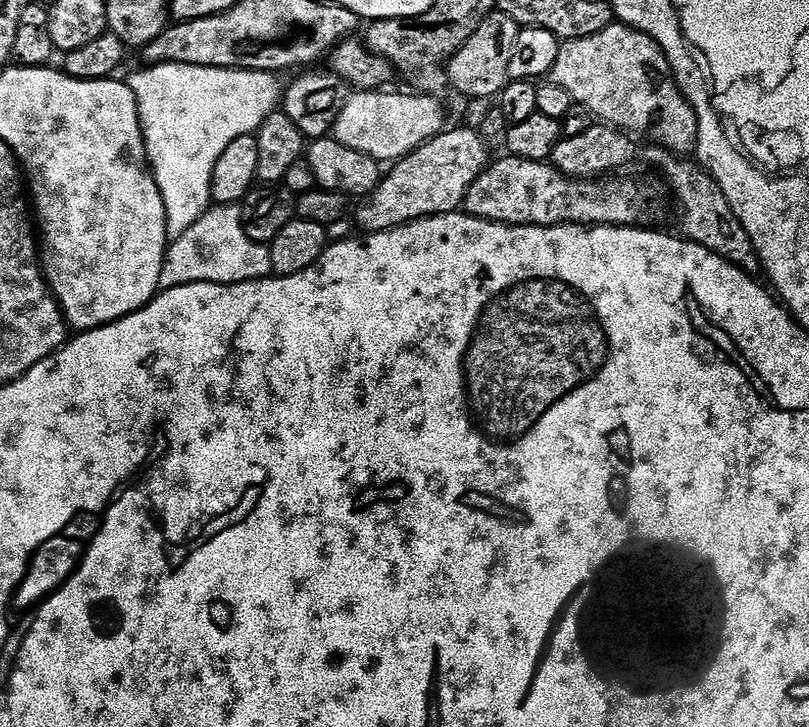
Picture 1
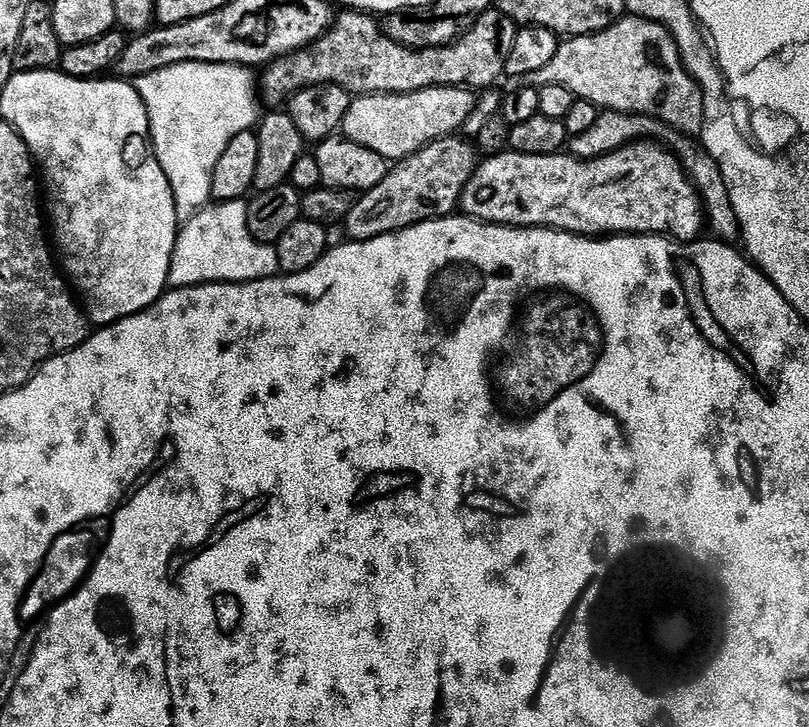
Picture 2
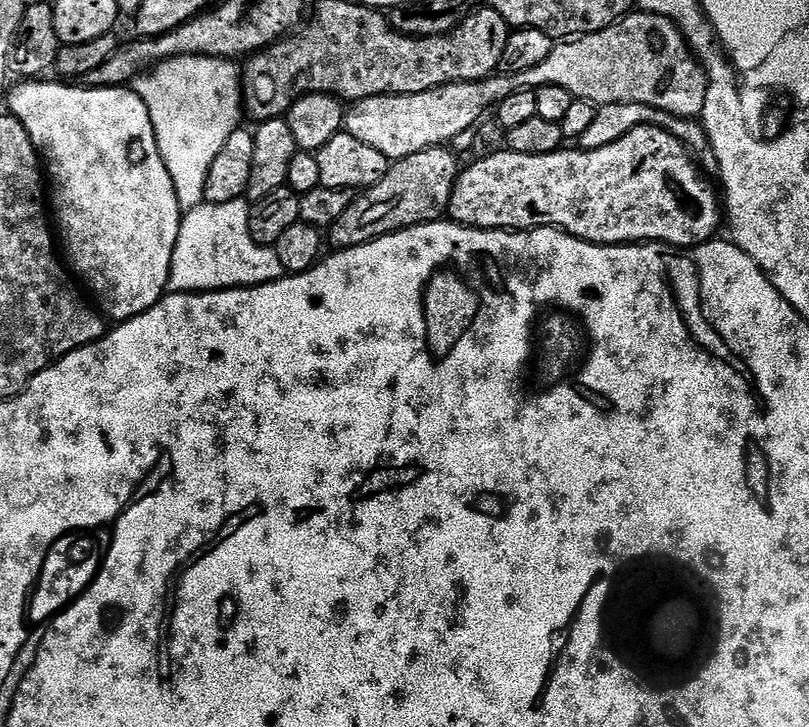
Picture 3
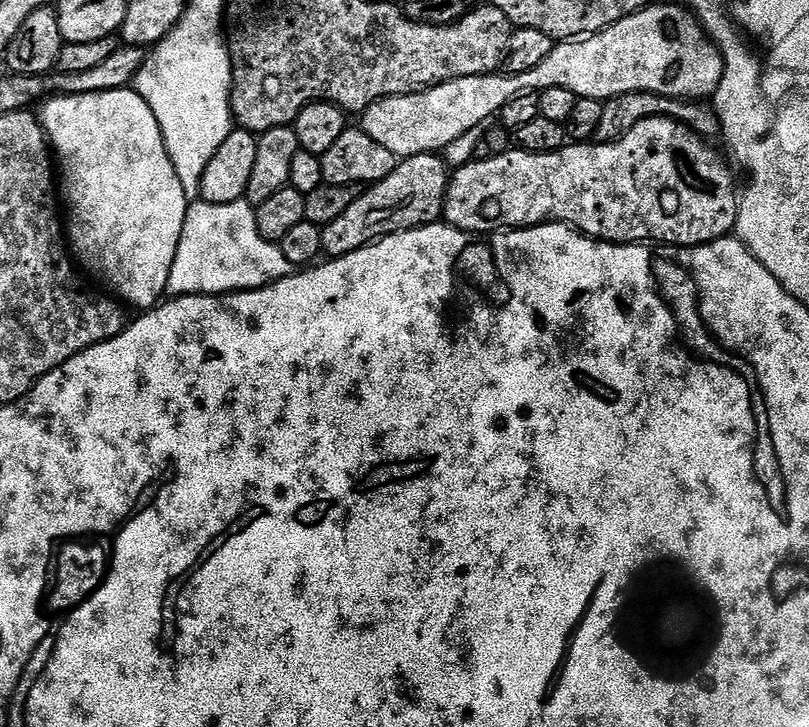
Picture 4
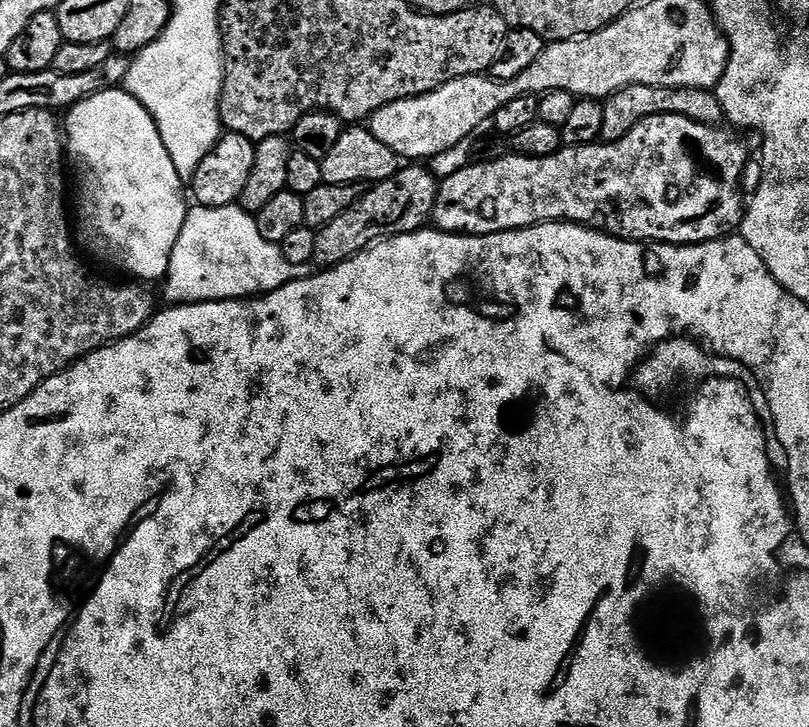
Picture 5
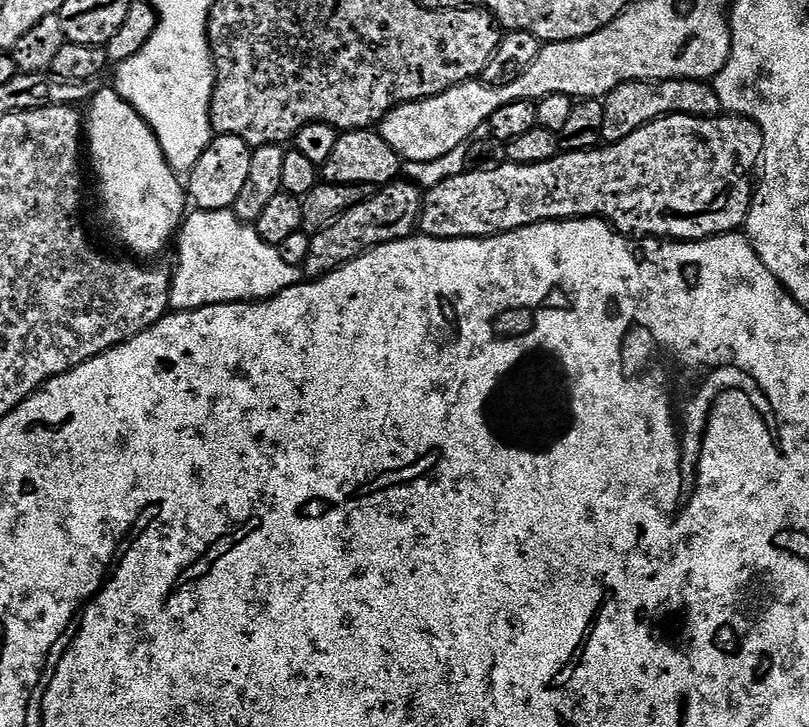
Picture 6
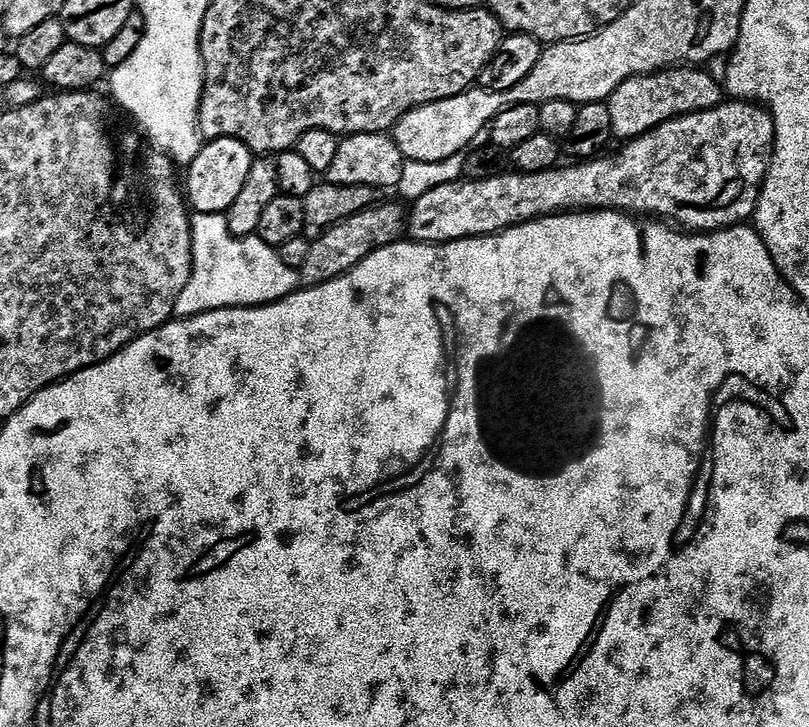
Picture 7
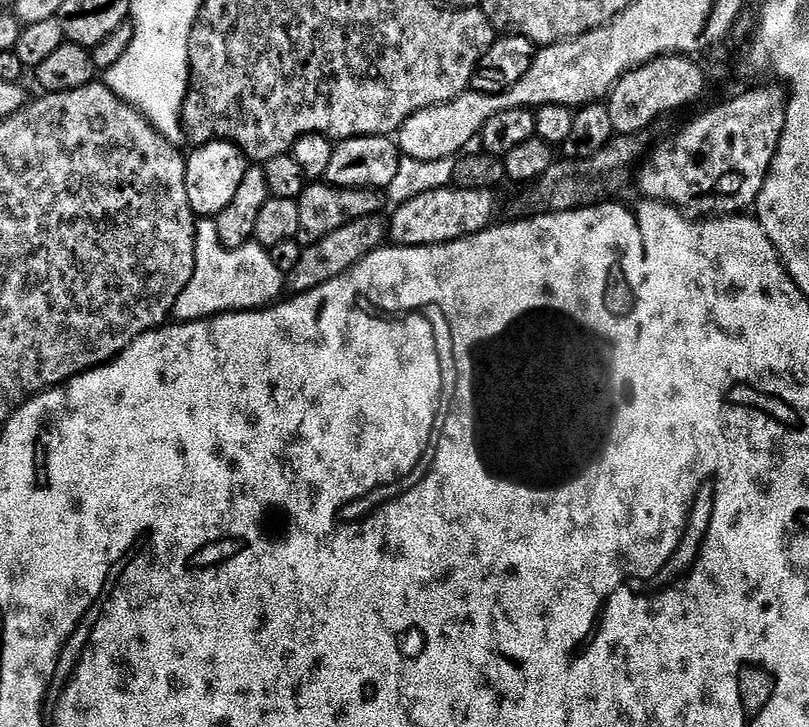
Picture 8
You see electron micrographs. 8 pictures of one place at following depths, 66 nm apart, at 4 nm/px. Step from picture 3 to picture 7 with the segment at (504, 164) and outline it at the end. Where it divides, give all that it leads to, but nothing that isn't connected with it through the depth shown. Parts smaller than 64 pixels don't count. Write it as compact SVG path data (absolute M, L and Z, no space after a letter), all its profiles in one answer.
M733 99L705 112L695 112L659 124L645 136L627 141L621 147L624 149L613 156L572 162L569 168L557 166L542 174L508 170L485 180L461 178L448 185L437 186L411 201L407 209L406 232L418 244L449 244L452 240L468 240L472 236L494 236L506 228L525 224L527 220L577 210L615 210L637 217L663 218L696 234L740 226L756 215L760 187L768 173L768 162L775 143L776 131L768 109L755 102Z

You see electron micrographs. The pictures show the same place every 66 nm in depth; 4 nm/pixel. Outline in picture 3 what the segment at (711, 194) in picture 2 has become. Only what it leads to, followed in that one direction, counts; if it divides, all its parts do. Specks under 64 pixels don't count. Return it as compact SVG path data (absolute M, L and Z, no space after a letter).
M645 104L599 105L596 109L594 122L590 122L590 126L580 135L578 144L585 152L598 150L602 146L610 146L614 142L618 142L618 138L630 134L630 130L634 130L638 126L654 126L658 130L666 130L666 134L670 134L682 142L684 149L690 153L693 160L696 161L697 165L699 165L705 173L719 173L720 163L714 154L714 150L710 146L704 125L699 119L686 116L675 116L669 112L663 112L662 110L651 108Z

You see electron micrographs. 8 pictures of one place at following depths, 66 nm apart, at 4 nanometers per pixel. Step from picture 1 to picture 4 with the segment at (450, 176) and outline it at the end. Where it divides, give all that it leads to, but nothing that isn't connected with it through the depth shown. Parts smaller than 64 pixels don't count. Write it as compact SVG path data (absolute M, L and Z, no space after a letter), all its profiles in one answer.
M423 152L403 157L390 175L365 187L360 197L339 218L323 225L323 255L328 258L345 256L367 244L376 243L383 236L437 223L444 214L444 195L449 179L450 168L439 155Z

